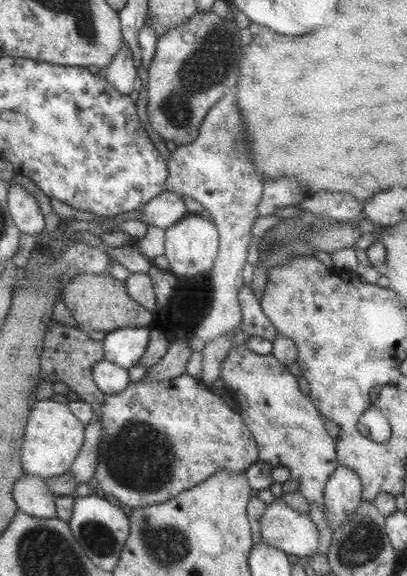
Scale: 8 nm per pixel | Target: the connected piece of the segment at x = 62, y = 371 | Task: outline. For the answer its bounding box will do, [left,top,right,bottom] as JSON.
[40,321,104,409]

